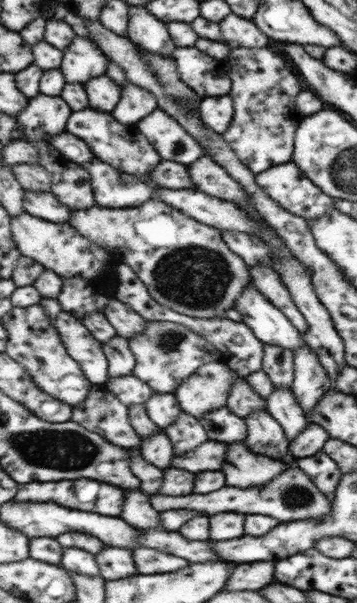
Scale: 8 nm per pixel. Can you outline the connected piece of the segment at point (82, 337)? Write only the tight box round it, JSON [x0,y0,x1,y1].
[39,297,109,384]

